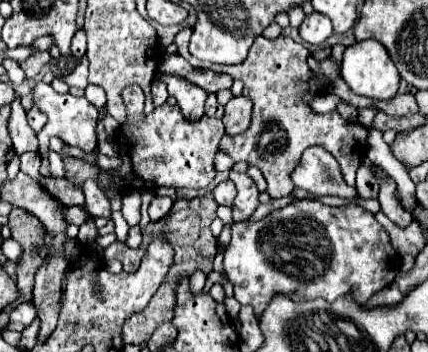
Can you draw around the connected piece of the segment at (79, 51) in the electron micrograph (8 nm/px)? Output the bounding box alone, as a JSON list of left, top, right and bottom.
[71,28,87,60]

